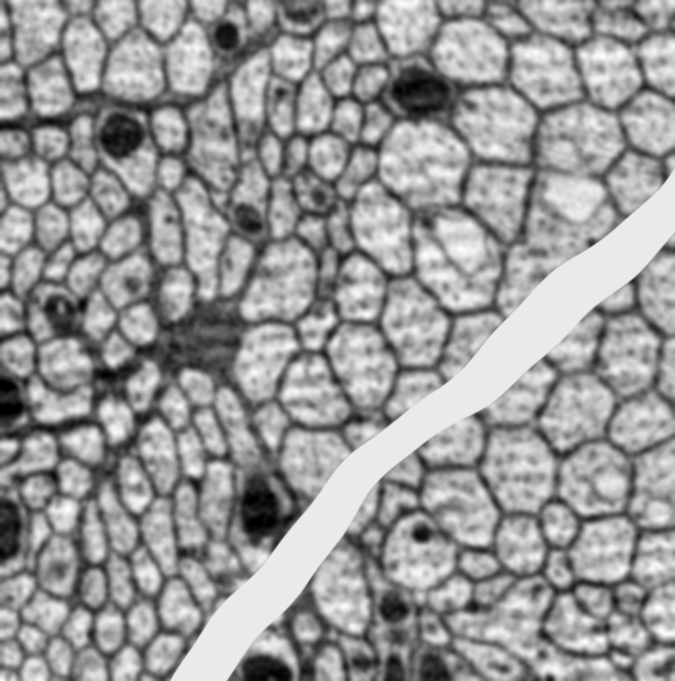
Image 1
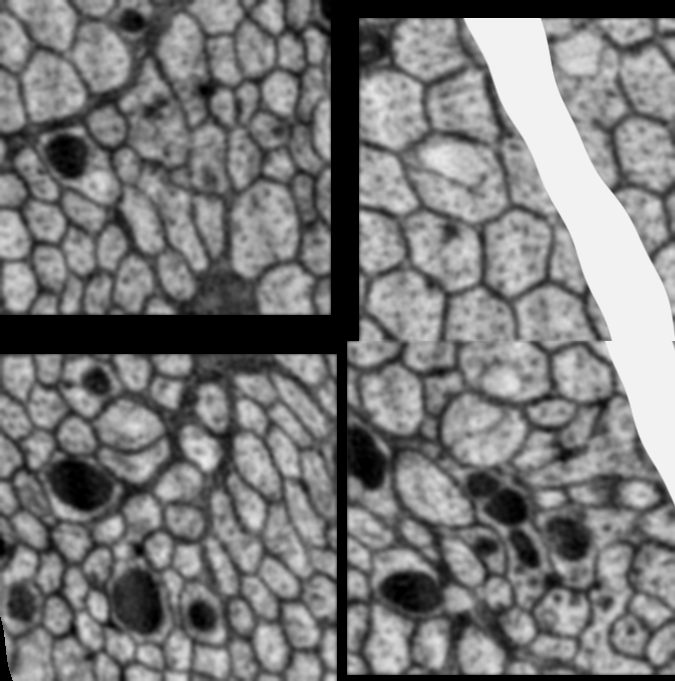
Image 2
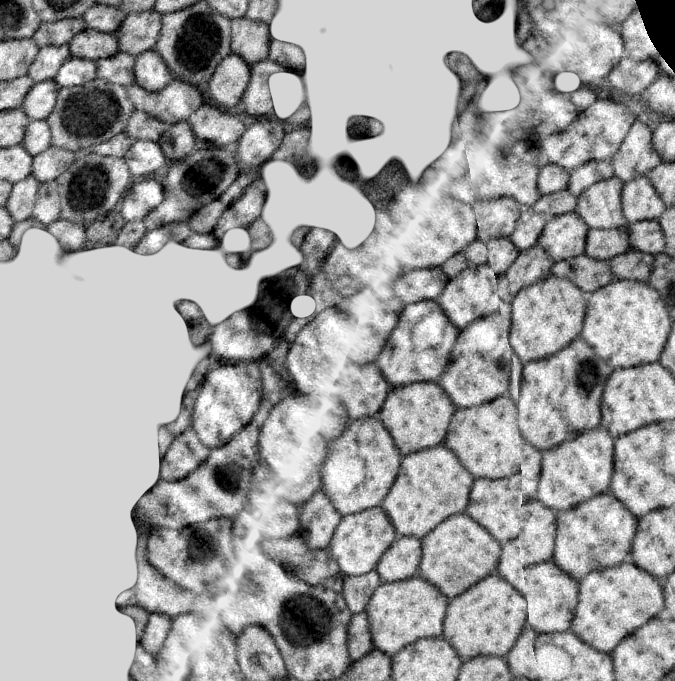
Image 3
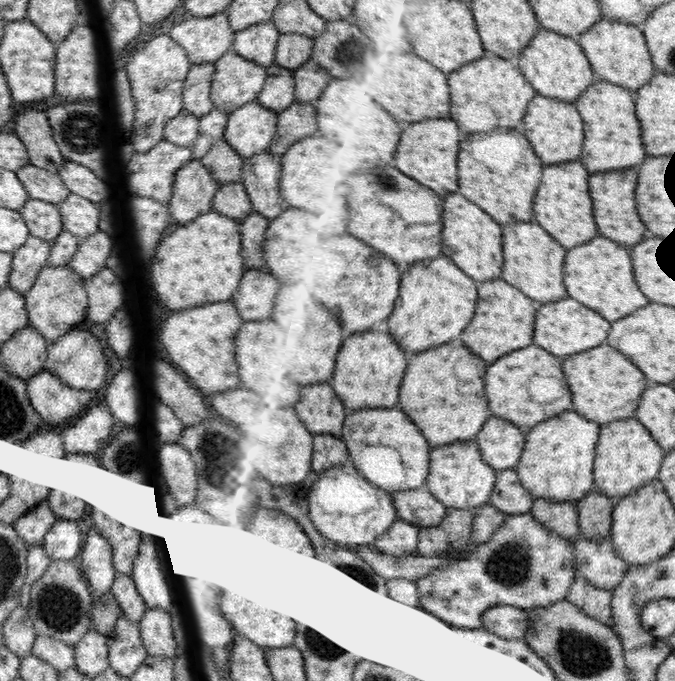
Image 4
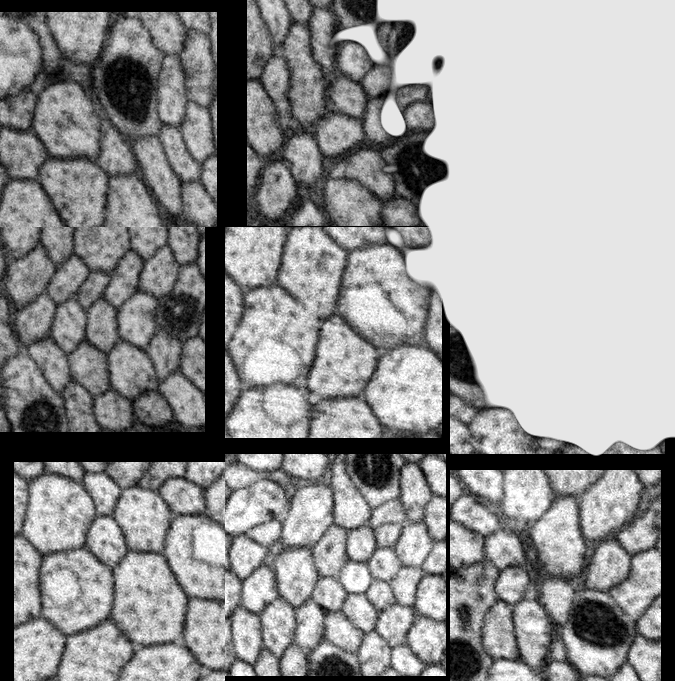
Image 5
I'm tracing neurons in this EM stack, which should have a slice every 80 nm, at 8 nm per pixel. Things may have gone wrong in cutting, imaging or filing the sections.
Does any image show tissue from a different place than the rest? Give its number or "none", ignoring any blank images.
none

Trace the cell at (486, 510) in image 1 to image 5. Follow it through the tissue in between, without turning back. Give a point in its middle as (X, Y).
(202, 579)

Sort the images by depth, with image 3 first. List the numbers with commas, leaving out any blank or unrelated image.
3, 4, 5, 2, 1

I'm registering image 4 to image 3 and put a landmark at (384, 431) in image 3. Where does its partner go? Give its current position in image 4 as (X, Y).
(362, 410)

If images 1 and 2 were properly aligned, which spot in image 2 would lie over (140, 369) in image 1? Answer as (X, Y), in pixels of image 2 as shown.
(204, 397)

